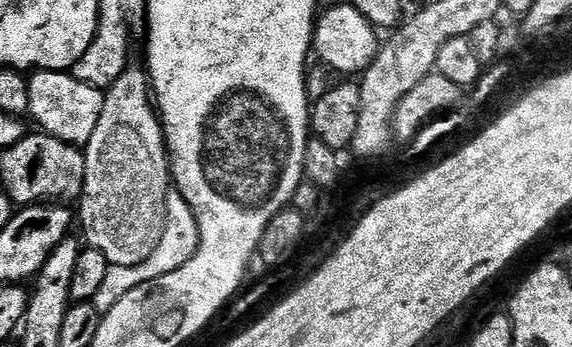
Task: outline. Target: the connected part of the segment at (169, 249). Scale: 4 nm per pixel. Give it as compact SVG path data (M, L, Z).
M170 190L166 194L166 230L162 234L162 242L158 244L158 250L138 266L118 266L113 264L106 270L106 276L97 290L94 305L98 313L110 311L119 300L126 298L130 290L134 290L143 284L149 284L152 280L162 278L190 262L194 254L200 249L200 227L194 210L186 202L184 195L178 191Z

